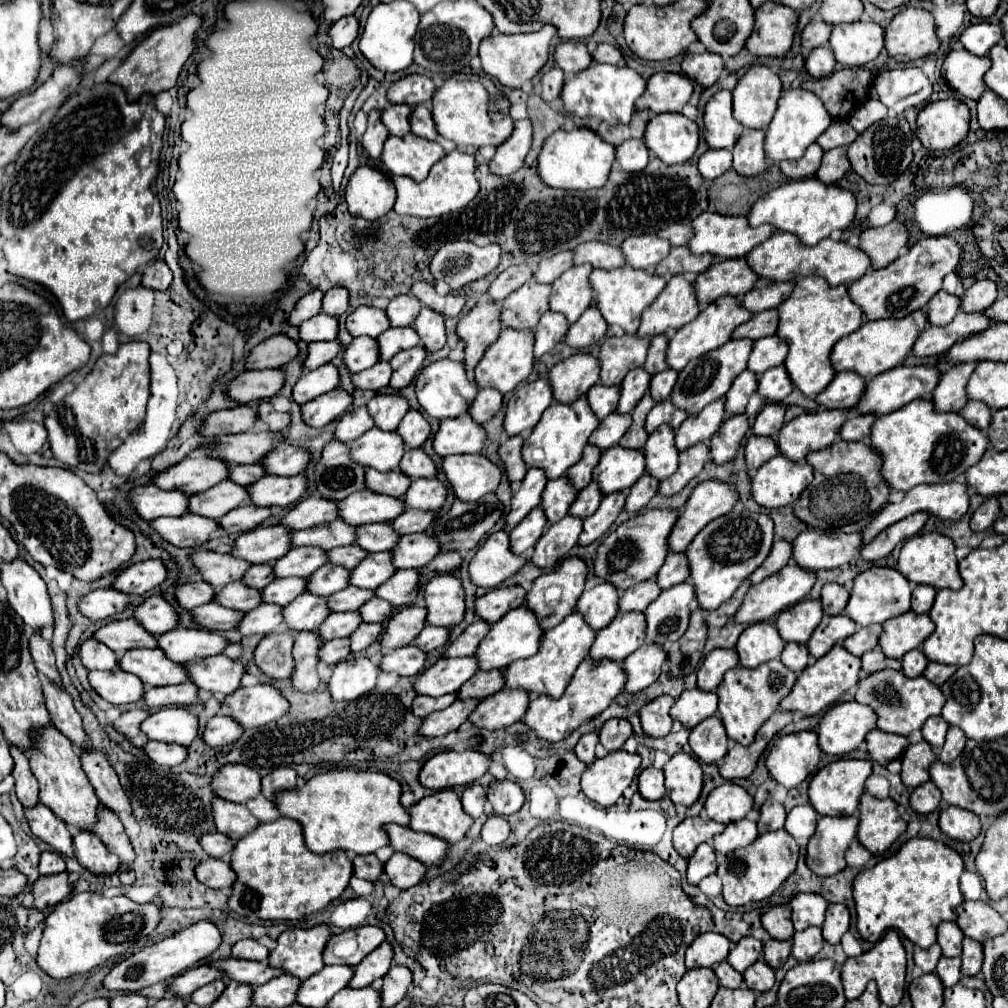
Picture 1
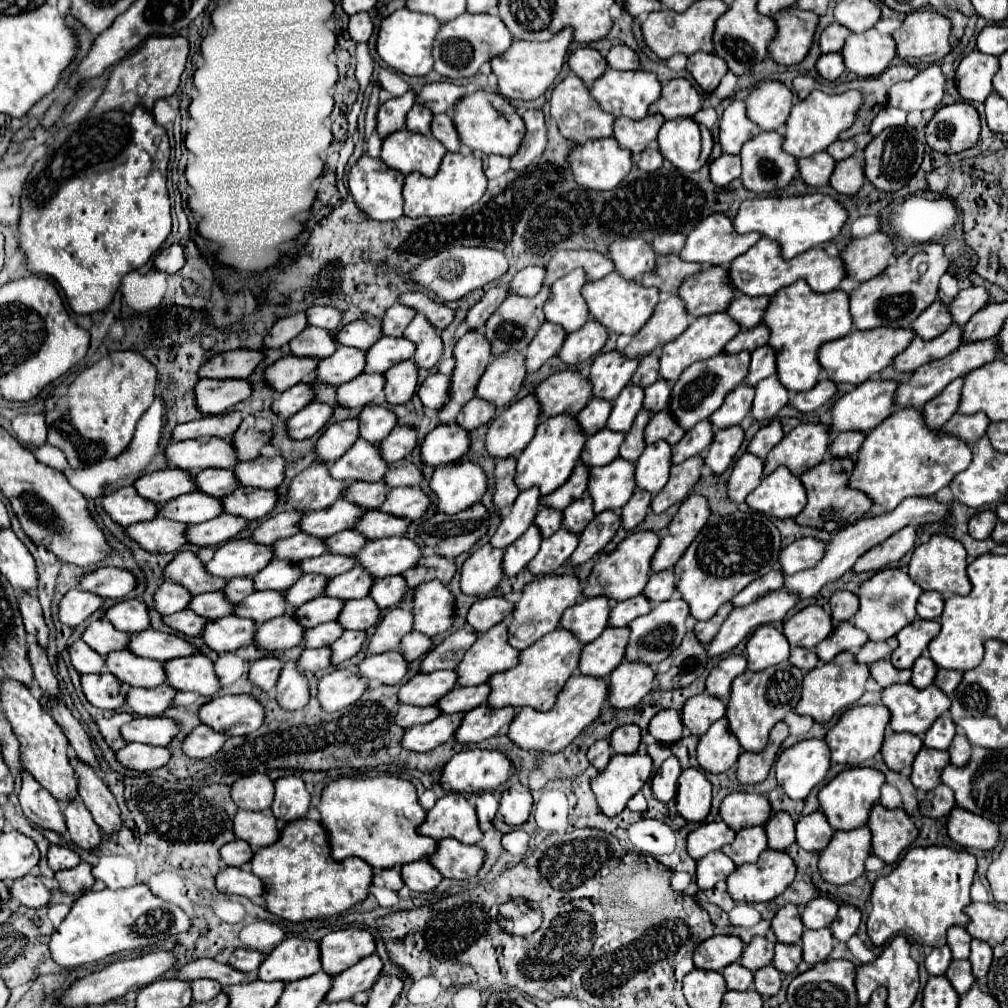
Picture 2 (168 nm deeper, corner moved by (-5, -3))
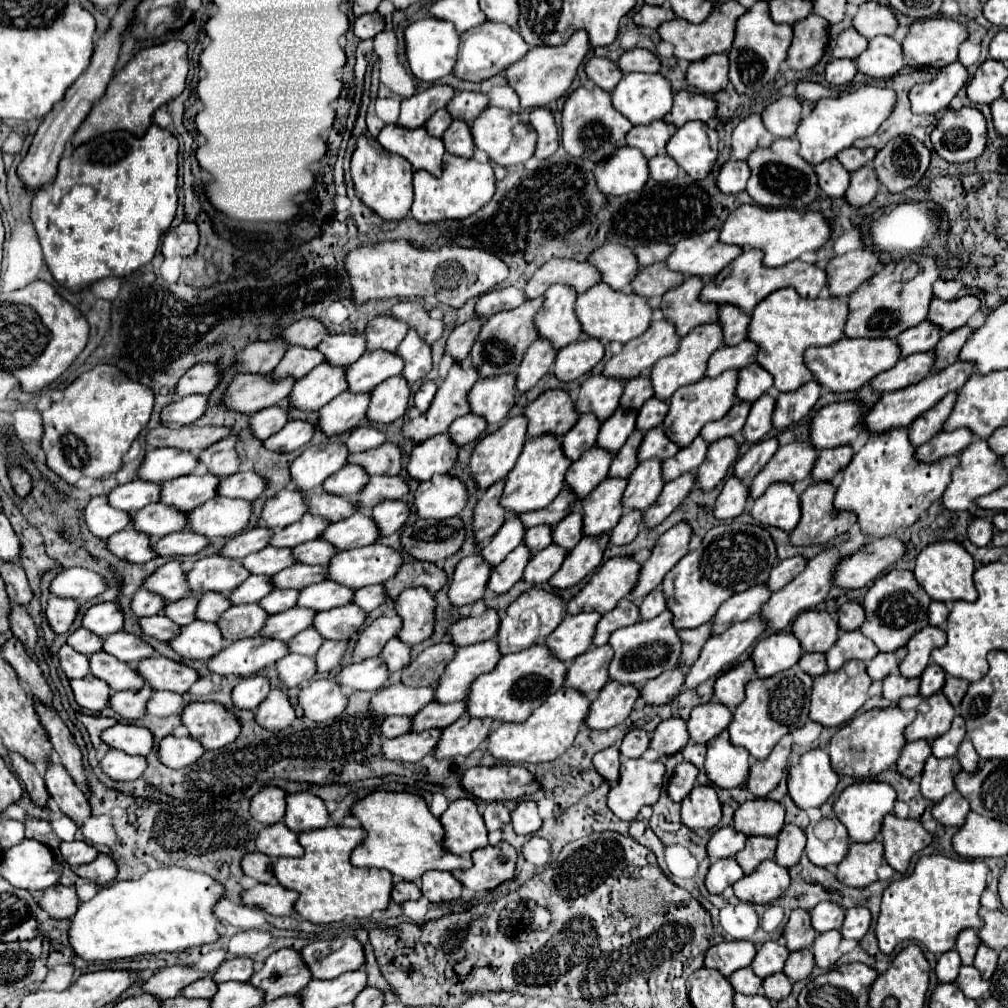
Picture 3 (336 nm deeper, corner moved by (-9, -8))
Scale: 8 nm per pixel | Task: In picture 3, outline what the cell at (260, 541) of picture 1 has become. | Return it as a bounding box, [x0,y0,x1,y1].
[187,556,251,596]

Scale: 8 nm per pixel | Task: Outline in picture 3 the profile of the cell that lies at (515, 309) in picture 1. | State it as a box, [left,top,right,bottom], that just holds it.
[471,298,543,378]

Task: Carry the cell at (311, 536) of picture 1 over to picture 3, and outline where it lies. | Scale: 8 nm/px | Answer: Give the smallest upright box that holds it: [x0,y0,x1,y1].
[241,546,293,576]

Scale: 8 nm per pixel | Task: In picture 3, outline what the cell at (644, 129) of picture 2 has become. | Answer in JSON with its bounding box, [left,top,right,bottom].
[627,120,675,158]

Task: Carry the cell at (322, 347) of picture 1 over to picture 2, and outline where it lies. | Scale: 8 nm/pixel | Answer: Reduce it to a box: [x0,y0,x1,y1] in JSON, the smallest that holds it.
[265,355,317,393]

